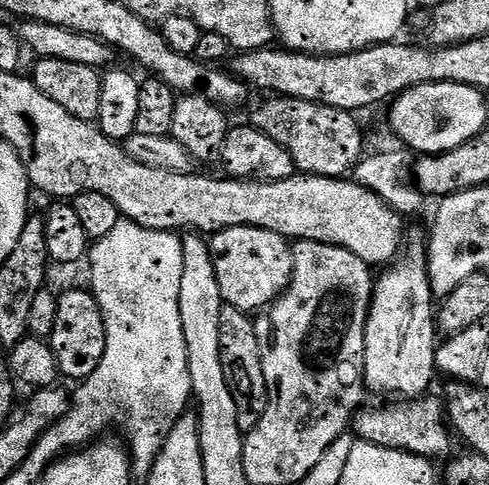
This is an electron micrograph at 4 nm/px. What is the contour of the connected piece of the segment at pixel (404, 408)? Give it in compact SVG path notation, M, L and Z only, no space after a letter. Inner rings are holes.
M429 397L398 399L393 402L395 405L378 405L375 409L369 409L369 407L359 409L352 422L352 429L357 440L367 441L376 447L388 447L392 451L404 451L427 459L446 456L449 458L451 456L452 430L448 424L446 410L439 398L437 401L436 398Z

